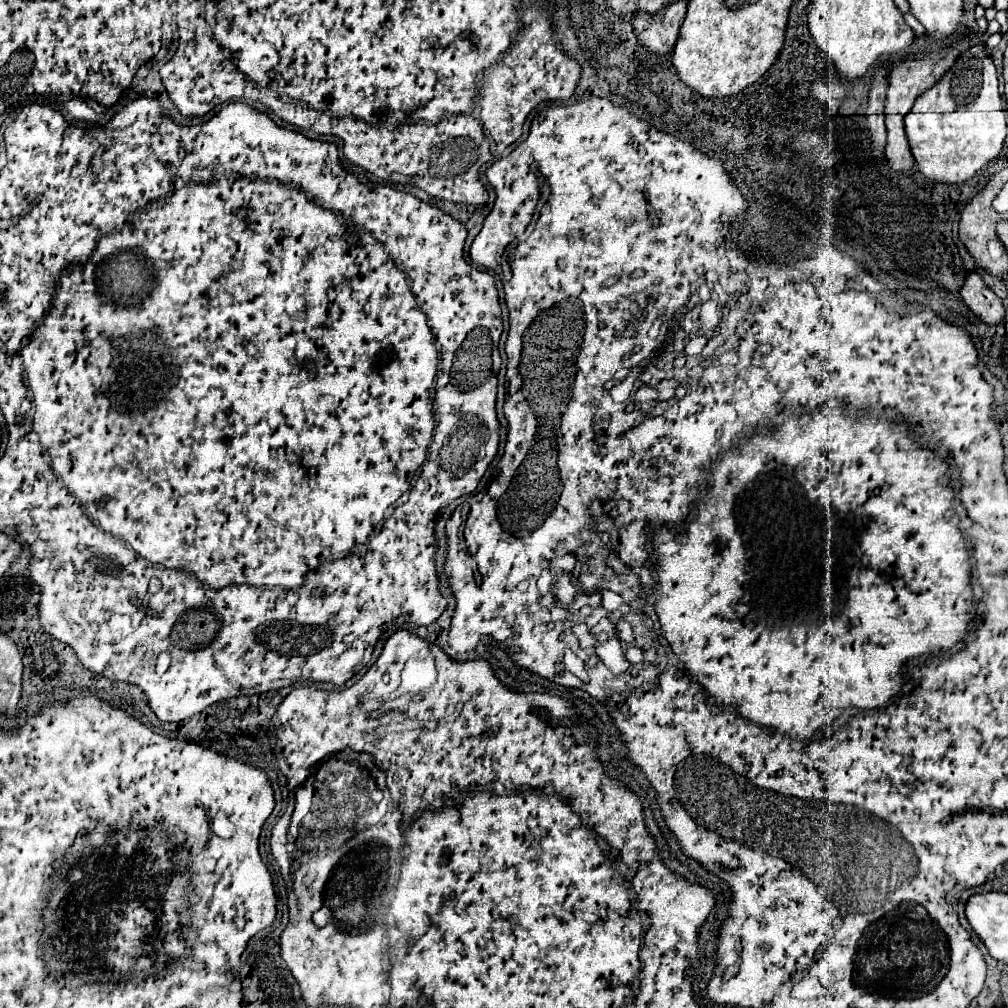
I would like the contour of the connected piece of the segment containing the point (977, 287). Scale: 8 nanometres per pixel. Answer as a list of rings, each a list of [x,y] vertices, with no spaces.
[[[968,274],[964,286],[960,288],[960,296],[970,306],[970,310],[978,314],[986,324],[1000,324],[1004,320],[1002,300],[984,284],[980,274]]]

